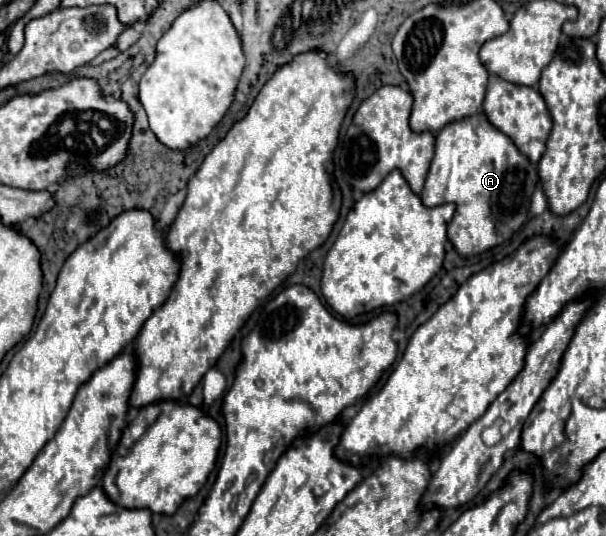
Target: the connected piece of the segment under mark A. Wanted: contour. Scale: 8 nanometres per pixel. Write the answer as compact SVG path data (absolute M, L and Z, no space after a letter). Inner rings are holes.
M480 112L450 122L436 134L436 154L432 158L430 172L420 198L426 206L438 206L446 202L456 204L456 214L448 226L448 238L460 256L472 256L502 244L526 222L530 196L536 184L538 184L538 170L534 168L534 164L516 148L512 138L494 128L488 122L486 114Z

